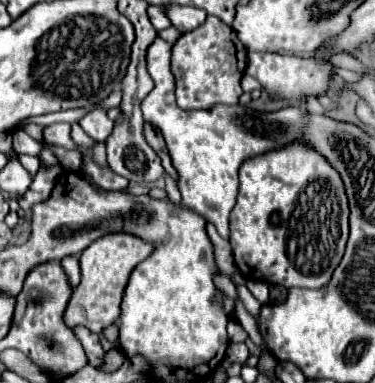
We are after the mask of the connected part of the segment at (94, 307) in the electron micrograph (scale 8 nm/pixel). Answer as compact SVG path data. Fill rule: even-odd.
M109 234L95 240L89 248L85 248L79 256L81 264L81 284L75 288L69 306L65 310L67 326L83 324L91 332L101 334L107 326L115 324L121 316L121 298L127 286L127 280L133 268L143 262L151 254L153 246L131 236L131 234Z

